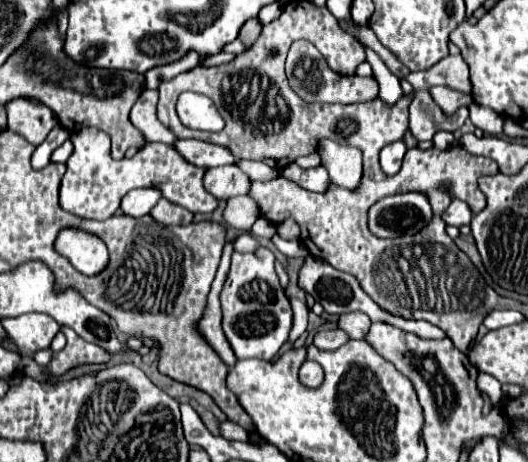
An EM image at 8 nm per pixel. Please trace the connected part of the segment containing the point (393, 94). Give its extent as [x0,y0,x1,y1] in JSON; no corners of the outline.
[364,45,404,105]

